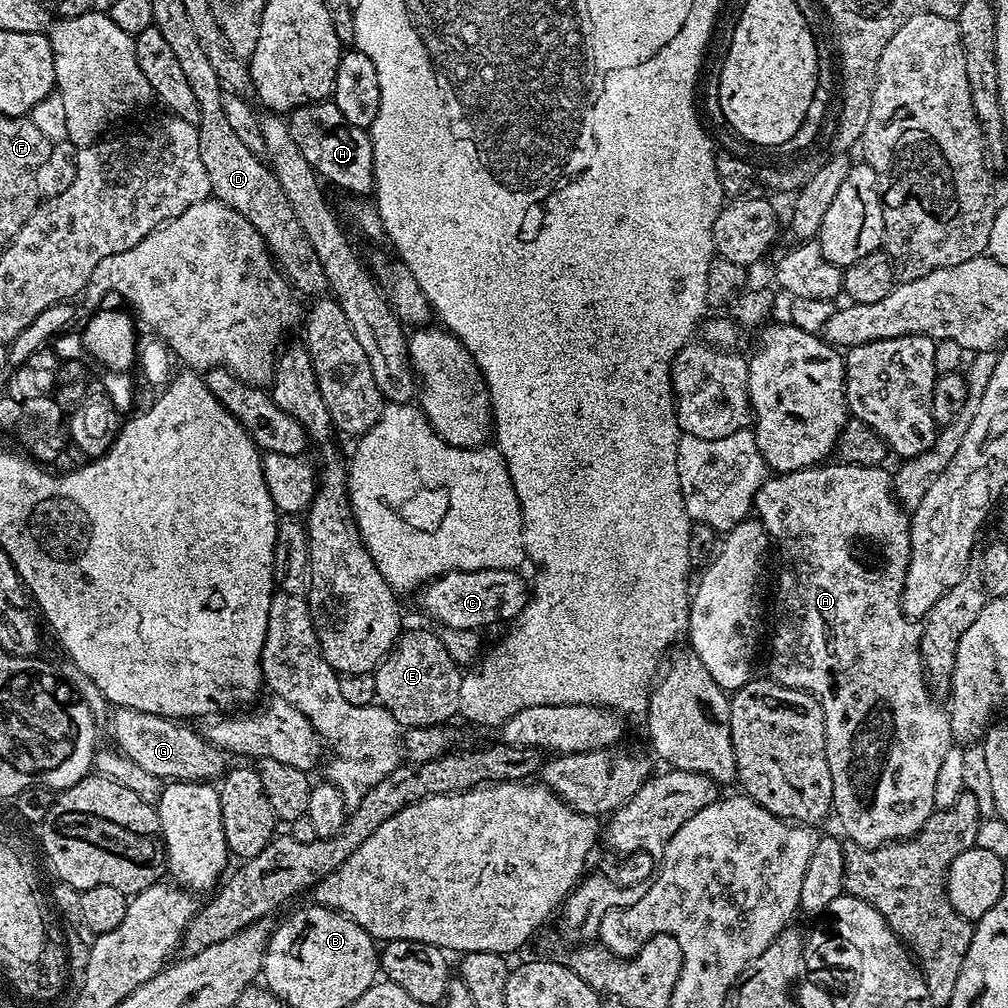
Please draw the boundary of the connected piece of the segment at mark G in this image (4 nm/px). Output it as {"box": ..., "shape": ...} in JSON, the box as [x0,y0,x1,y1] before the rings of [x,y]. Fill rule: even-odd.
{"box":[110,708,226,782],"shape":[[[116,708],[110,716],[111,724],[115,747],[130,758],[130,762],[138,762],[142,770],[159,776],[161,781],[212,782],[223,777],[226,771],[225,753],[215,748],[199,731],[188,728],[192,726],[187,723],[133,708]]]}

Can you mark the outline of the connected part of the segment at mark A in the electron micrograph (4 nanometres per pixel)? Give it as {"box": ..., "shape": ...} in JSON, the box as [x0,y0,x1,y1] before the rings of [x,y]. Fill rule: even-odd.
{"box":[754,462,954,848],"shape":[[[828,462],[823,466],[817,466],[815,468],[803,468],[797,472],[776,474],[771,478],[765,479],[764,485],[756,491],[756,499],[754,501],[755,515],[758,517],[763,528],[768,531],[771,543],[774,545],[774,552],[780,555],[780,577],[776,580],[776,625],[772,628],[772,657],[768,660],[768,668],[772,672],[769,673],[771,679],[777,680],[782,686],[801,688],[802,691],[810,692],[819,699],[820,705],[822,706],[822,714],[824,715],[824,725],[826,726],[826,758],[830,762],[834,816],[840,819],[840,824],[844,827],[845,833],[843,832],[843,835],[845,837],[848,835],[847,839],[851,841],[851,843],[862,846],[863,848],[881,848],[882,845],[890,844],[893,840],[907,840],[909,836],[913,836],[915,832],[922,830],[924,823],[932,817],[933,812],[937,811],[937,806],[934,802],[934,782],[938,782],[938,770],[942,766],[942,758],[946,758],[946,754],[954,746],[952,727],[950,726],[947,707],[945,707],[943,703],[939,704],[939,702],[932,697],[934,692],[929,685],[927,675],[924,671],[924,663],[922,662],[922,654],[920,653],[921,625],[917,623],[913,617],[906,615],[900,605],[902,590],[906,582],[906,570],[910,562],[910,534],[908,533],[910,516],[902,507],[900,501],[896,499],[896,493],[892,490],[892,476],[886,469],[887,467],[884,466],[871,468],[870,466],[854,466],[853,464]]]}

